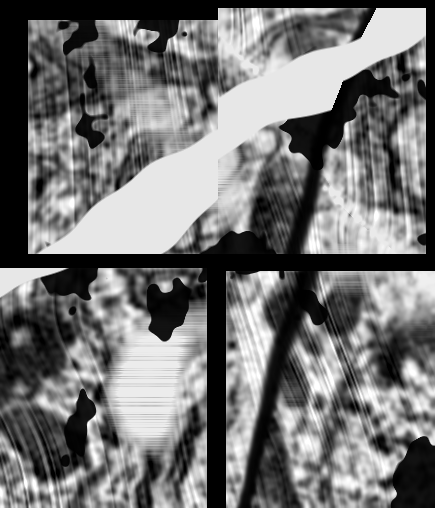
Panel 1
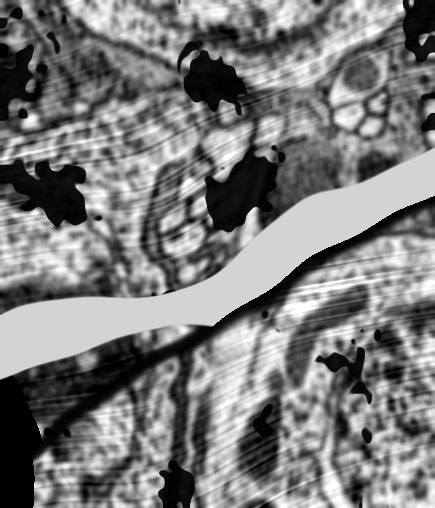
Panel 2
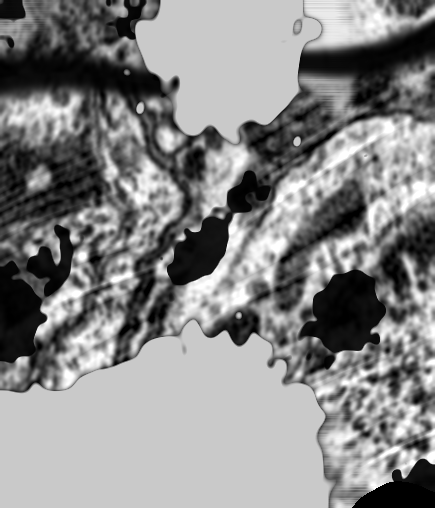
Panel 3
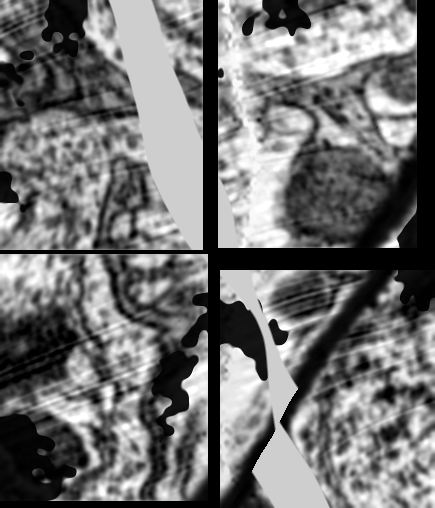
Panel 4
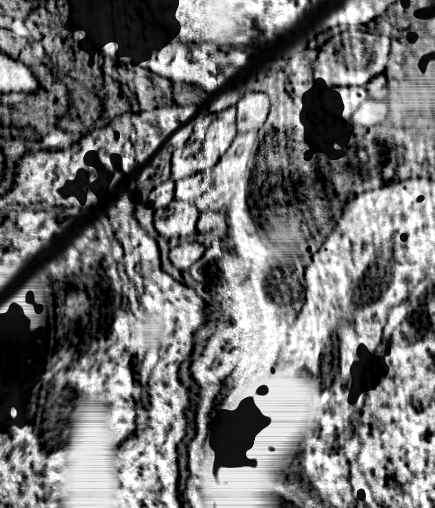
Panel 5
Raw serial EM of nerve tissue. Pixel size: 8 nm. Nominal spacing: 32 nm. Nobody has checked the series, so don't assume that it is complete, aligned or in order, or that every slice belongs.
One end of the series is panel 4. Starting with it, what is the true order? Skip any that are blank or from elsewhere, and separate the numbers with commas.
4, 1, 5, 3, 2

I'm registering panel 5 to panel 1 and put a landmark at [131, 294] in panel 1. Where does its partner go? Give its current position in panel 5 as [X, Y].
[157, 261]

